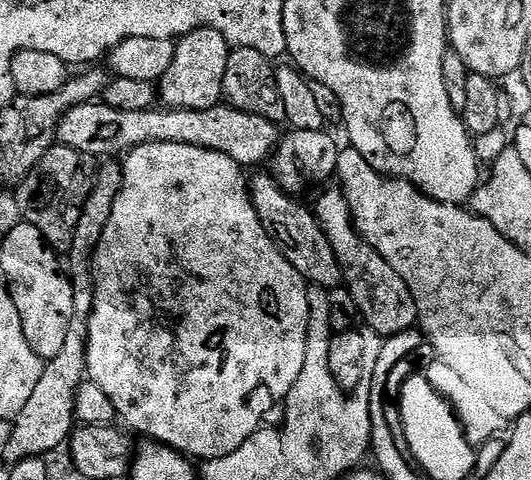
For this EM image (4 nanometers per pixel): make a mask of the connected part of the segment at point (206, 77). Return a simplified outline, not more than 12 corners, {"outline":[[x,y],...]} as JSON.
{"outline":[[217,28],[176,41],[159,82],[166,109],[222,103],[231,46]]}

